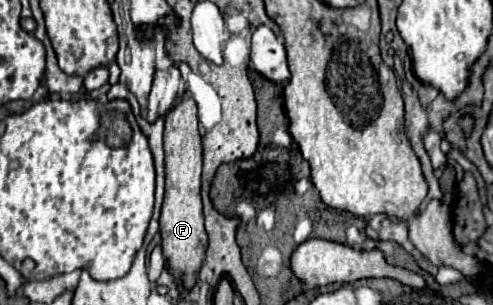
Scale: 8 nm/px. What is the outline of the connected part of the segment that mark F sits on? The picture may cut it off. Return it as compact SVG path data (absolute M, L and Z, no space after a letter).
M188 90L178 96L178 106L166 114L164 130L165 152L165 195L160 232L162 232L162 250L170 262L170 272L184 288L194 286L194 276L204 262L206 250L206 232L202 218L202 200L200 200L200 174L202 174L202 142L198 132L198 112L196 102Z

